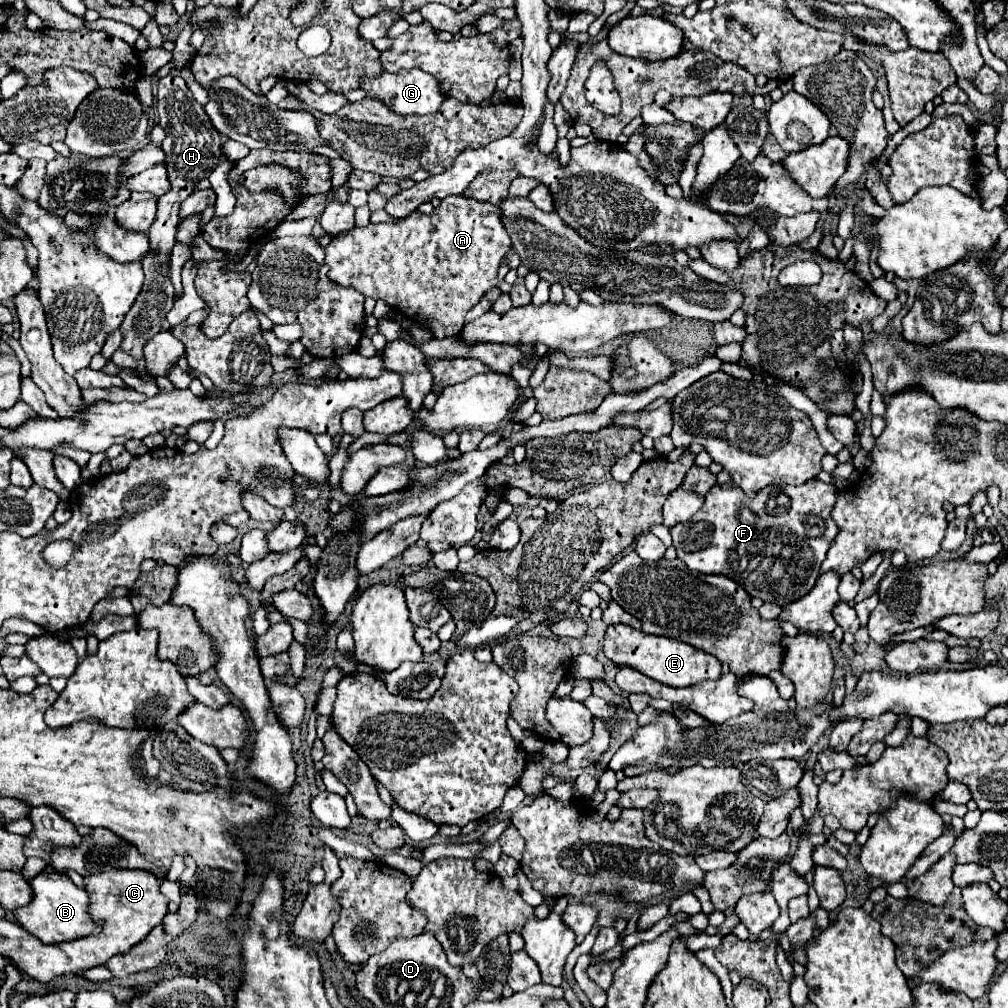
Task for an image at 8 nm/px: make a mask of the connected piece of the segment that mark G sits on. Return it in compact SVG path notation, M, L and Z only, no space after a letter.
M399 70L397 74L391 74L391 72L383 72L381 76L373 78L373 80L367 80L363 78L361 80L361 88L367 92L369 98L379 98L383 100L385 104L391 106L393 112L397 114L433 114L441 108L441 104L449 98L445 96L445 92L441 92L441 84L437 84L435 76L429 76L425 74L423 70Z

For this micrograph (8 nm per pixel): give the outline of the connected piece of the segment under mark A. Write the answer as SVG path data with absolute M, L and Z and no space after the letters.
M461 194L443 198L429 216L411 212L399 224L353 228L345 238L337 236L325 246L329 278L403 310L411 322L425 326L439 340L453 336L483 292L497 286L499 262L511 246L499 214L497 206Z

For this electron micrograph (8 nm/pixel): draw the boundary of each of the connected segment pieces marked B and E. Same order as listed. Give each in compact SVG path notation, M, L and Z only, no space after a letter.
M45 870L37 874L31 882L31 888L35 892L33 902L27 906L17 908L13 914L17 922L37 936L43 944L59 944L59 942L69 942L69 940L79 940L85 938L93 932L101 932L101 924L89 918L89 896L85 890L77 888L69 876L53 870Z
M615 624L607 628L603 640L603 654L615 664L627 664L667 686L695 686L699 682L717 680L721 676L721 662L715 656L699 652L697 648L673 638L643 634L641 630L635 630L625 624Z

